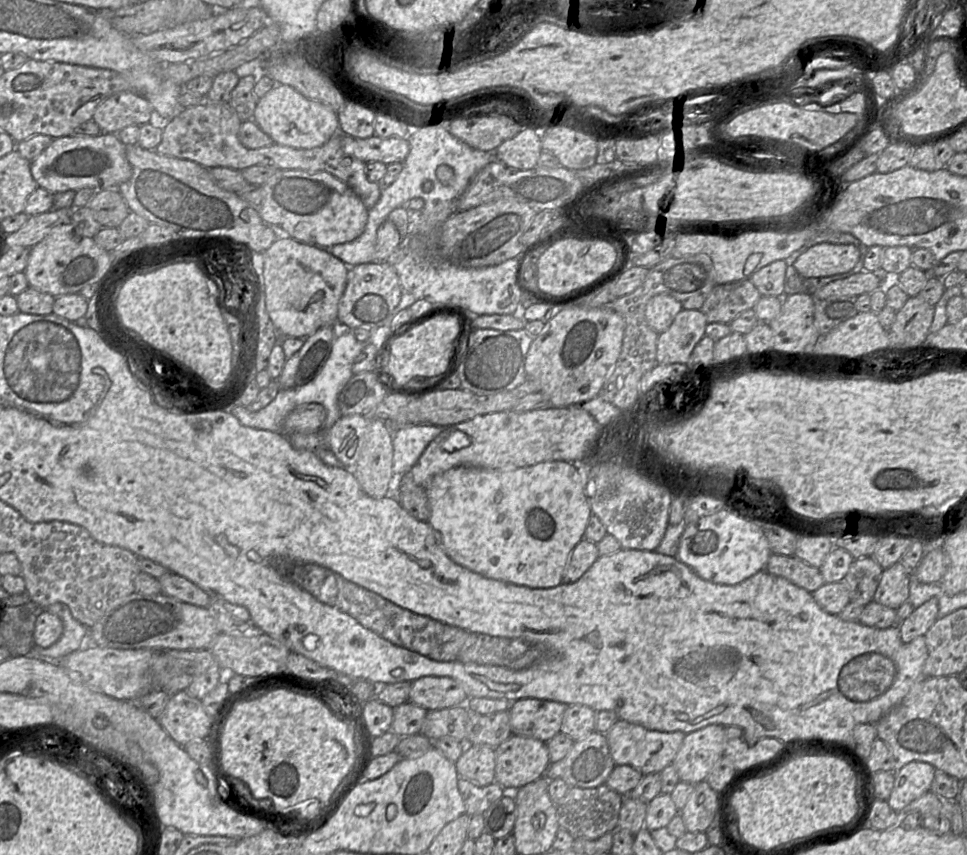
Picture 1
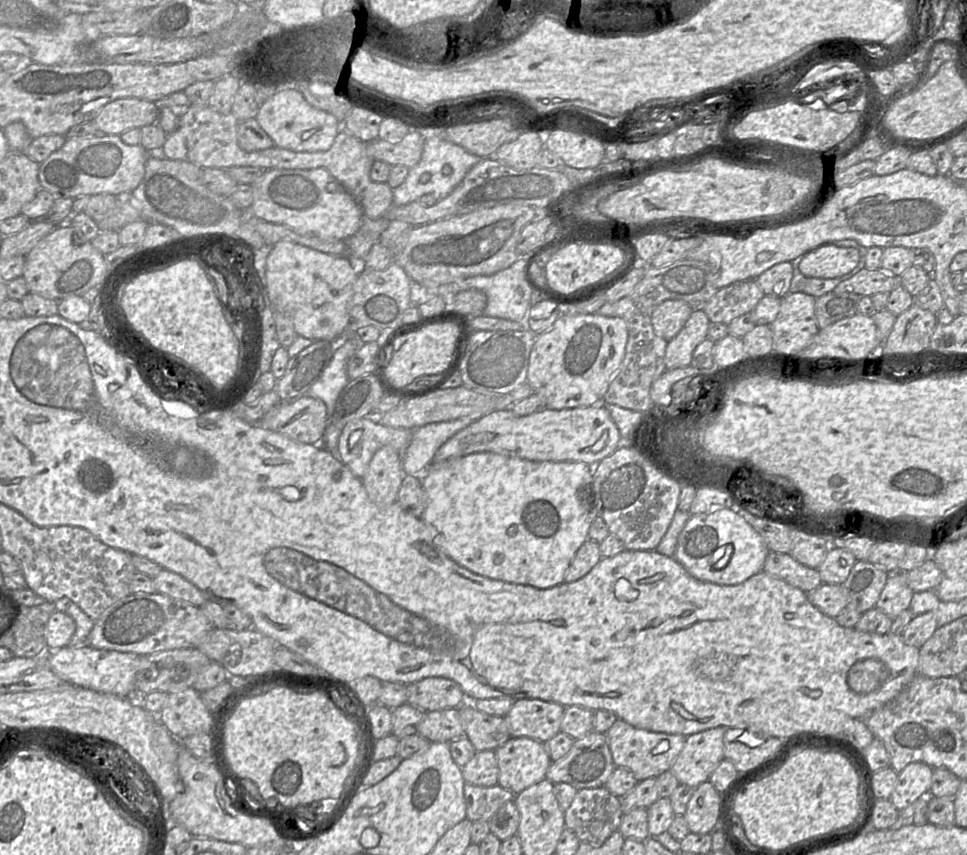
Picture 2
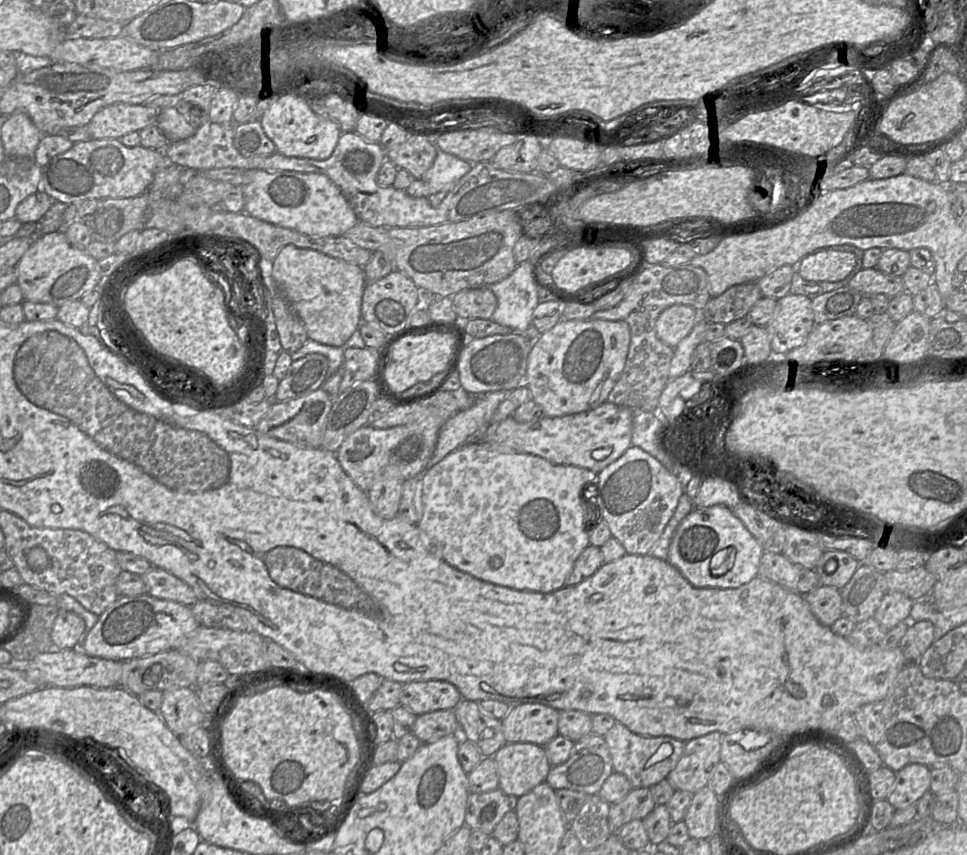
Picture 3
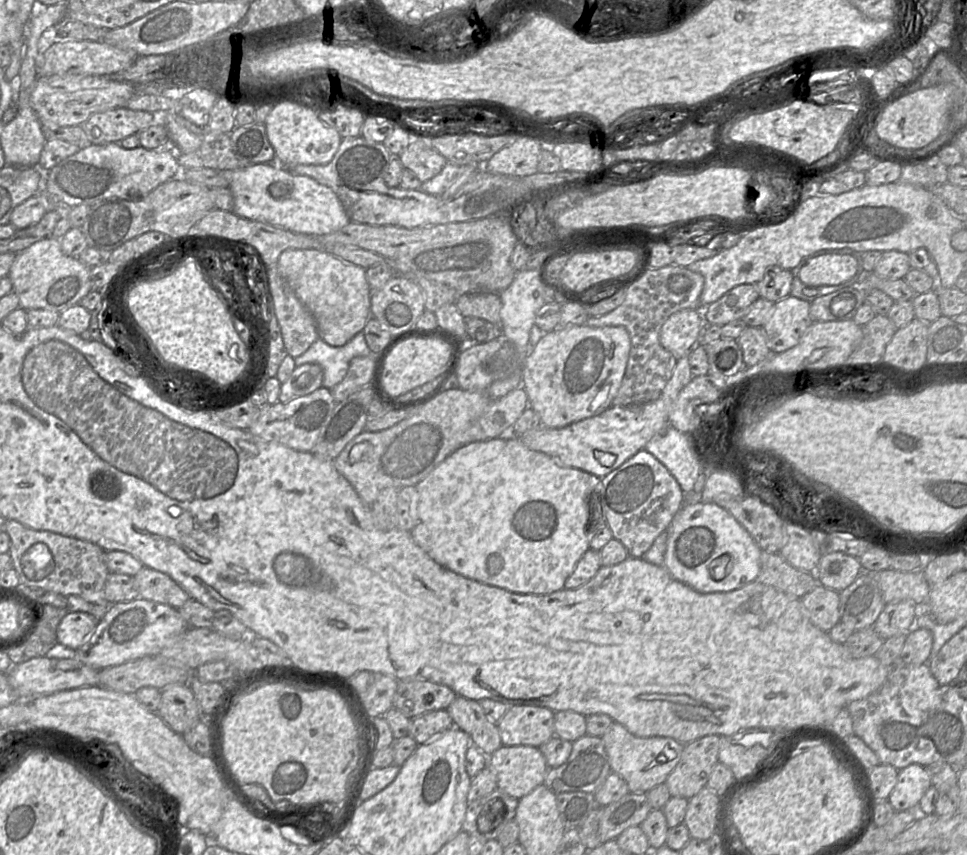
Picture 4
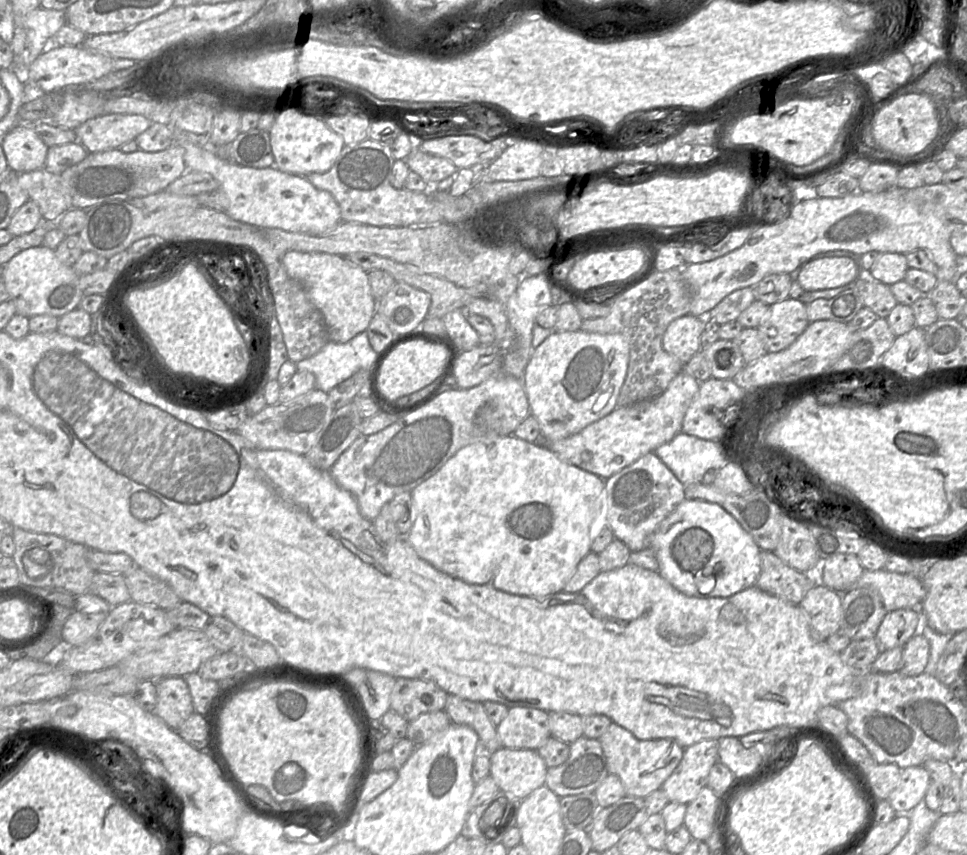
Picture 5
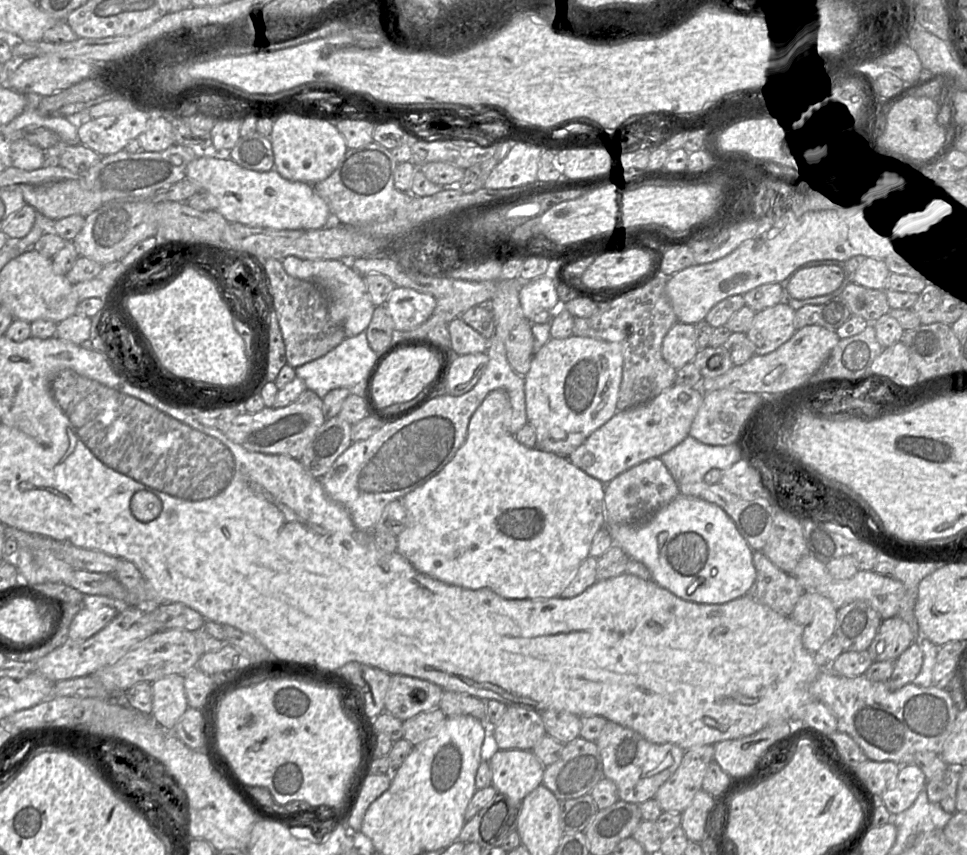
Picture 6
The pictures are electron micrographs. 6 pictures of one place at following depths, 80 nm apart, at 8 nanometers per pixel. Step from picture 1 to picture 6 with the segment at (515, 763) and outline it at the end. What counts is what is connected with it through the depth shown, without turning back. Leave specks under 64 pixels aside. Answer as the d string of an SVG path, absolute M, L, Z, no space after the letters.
M498 750L489 764L492 786L514 801L522 801L543 784L545 766L532 750Z

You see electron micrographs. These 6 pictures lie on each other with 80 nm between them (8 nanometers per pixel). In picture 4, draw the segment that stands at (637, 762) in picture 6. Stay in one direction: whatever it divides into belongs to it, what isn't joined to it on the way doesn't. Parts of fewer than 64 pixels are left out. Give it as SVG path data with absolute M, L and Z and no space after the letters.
M612 722L602 736L611 772L619 774L631 793L646 793L664 783L679 762L684 745L670 737L637 737L623 725Z

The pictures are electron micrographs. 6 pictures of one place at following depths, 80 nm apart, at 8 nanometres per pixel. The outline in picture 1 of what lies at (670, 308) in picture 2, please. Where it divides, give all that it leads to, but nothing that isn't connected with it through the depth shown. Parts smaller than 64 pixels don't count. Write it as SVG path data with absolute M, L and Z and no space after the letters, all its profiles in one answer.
M658 294L647 302L645 319L648 326L660 334L669 328L675 316L682 309L681 303L672 296Z

